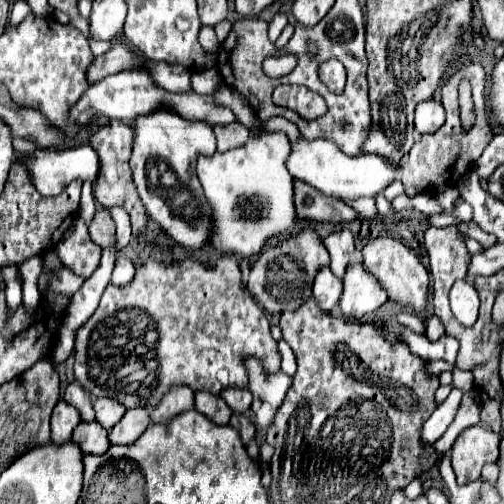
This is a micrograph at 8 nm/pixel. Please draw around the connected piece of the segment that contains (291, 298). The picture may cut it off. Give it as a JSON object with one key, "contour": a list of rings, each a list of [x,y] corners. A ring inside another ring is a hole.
{"contour":[[[304,229],[296,237],[278,245],[276,249],[264,251],[254,263],[248,279],[248,291],[256,299],[256,303],[270,315],[282,311],[298,309],[312,295],[312,283],[316,273],[328,265],[328,253],[312,229]]]}

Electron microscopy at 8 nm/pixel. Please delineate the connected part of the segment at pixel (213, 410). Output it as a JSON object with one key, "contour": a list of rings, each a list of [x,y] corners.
{"contour":[[[206,391],[196,393],[196,411],[206,415],[216,425],[228,425],[230,417],[232,417],[232,411],[226,405],[226,401],[222,401],[222,397],[206,393]]]}

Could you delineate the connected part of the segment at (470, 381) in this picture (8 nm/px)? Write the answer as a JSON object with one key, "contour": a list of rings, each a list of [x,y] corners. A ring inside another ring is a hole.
{"contour":[[[455,366],[452,373],[456,373],[454,379],[452,379],[452,383],[454,383],[458,389],[470,391],[470,389],[474,387],[474,375],[472,375],[471,371],[458,369],[458,367]]]}

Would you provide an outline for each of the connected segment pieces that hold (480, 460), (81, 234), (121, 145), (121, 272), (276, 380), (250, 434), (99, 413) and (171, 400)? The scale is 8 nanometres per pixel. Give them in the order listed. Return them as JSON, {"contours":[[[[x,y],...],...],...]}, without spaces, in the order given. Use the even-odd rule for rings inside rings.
{"contours":[[[[474,425],[464,429],[452,445],[452,469],[458,485],[476,481],[482,467],[498,459],[498,445],[500,435],[488,427]]],[[[78,217],[72,227],[64,233],[64,239],[56,245],[60,261],[78,273],[80,277],[88,279],[90,273],[98,267],[102,249],[93,241],[90,241],[86,223]]],[[[108,121],[108,125],[104,125],[96,133],[92,133],[90,145],[98,151],[98,157],[100,157],[100,173],[98,173],[98,181],[96,181],[96,189],[94,189],[96,201],[102,203],[104,207],[122,205],[130,213],[132,233],[138,235],[144,231],[148,217],[146,217],[146,209],[144,209],[142,201],[138,199],[138,193],[136,193],[136,187],[132,181],[132,171],[128,165],[130,151],[132,151],[132,137],[134,137],[134,133],[130,131],[130,127],[126,127],[120,121]]],[[[118,257],[114,273],[112,273],[112,283],[122,287],[122,285],[126,285],[126,283],[130,283],[134,279],[134,273],[136,273],[134,263],[130,259],[126,259],[126,257]]],[[[246,359],[246,365],[250,369],[250,393],[262,403],[272,405],[274,411],[278,411],[288,389],[292,387],[292,377],[288,377],[286,373],[266,373],[254,359]]],[[[242,415],[242,417],[240,417],[240,439],[242,439],[242,443],[248,445],[248,443],[254,439],[254,435],[256,435],[254,425]]],[[[102,397],[102,399],[94,401],[94,411],[96,411],[96,421],[104,429],[110,431],[122,419],[122,415],[126,413],[126,407],[118,405],[118,401],[114,401],[114,399]]],[[[178,385],[160,401],[160,405],[150,413],[154,423],[170,423],[178,413],[194,409],[194,391],[190,387]]]]}

